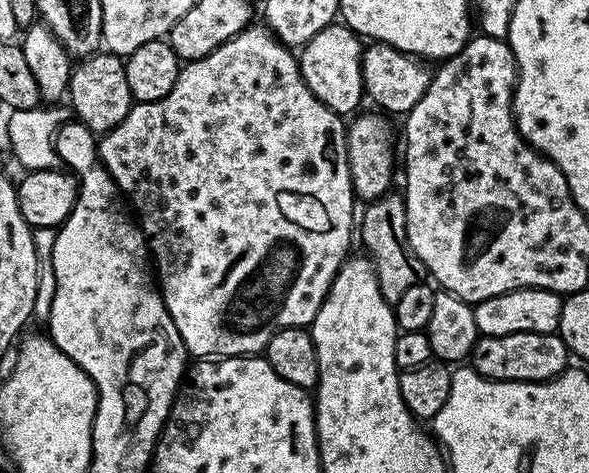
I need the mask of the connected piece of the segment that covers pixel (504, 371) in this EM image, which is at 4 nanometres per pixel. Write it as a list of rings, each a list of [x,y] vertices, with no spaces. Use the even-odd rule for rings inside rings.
[[[559,332],[480,336],[474,343],[470,368],[491,381],[549,381],[569,368],[570,354]]]

